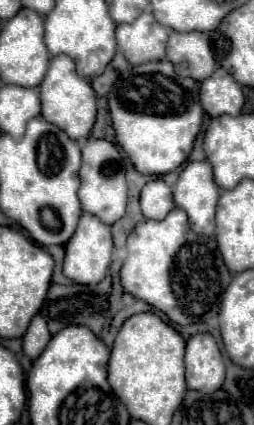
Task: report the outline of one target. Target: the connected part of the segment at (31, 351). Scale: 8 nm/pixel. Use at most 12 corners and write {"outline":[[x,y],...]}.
{"outline":[[34,315],[26,335],[24,353],[36,359],[50,339],[42,315]]}

